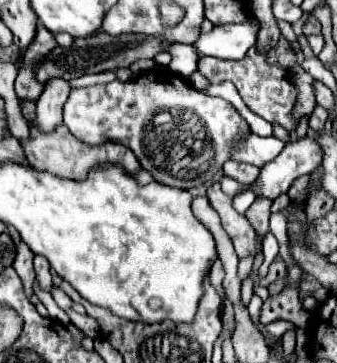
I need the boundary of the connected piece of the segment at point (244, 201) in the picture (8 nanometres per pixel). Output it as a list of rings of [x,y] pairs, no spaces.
[[[246,192],[246,194],[240,194],[234,198],[234,208],[244,216],[246,210],[250,208],[250,204],[256,200],[256,196],[252,196],[252,192]]]

